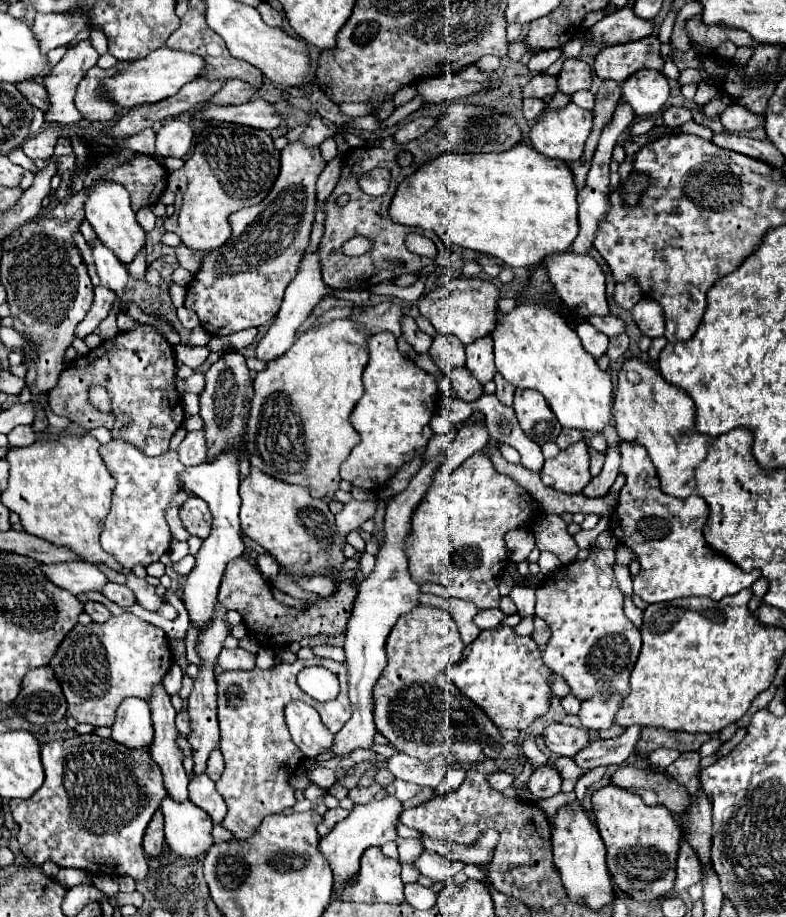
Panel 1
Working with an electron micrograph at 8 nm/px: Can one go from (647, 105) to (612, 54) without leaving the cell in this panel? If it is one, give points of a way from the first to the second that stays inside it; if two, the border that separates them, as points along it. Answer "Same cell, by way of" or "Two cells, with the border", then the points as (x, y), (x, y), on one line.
Two cells, with the border (621, 84), (623, 81), (628, 80), (628, 78), (632, 76), (633, 73), (640, 72), (641, 69), (654, 69), (655, 71), (662, 71)

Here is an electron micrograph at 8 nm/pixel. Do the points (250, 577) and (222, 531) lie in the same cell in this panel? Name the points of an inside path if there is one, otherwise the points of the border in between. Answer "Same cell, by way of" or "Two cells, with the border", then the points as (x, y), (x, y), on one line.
Two cells, with the border (218, 602), (218, 590), (223, 578), (225, 567), (229, 564), (229, 561), (232, 561), (233, 559), (236, 559), (240, 556), (244, 556)

